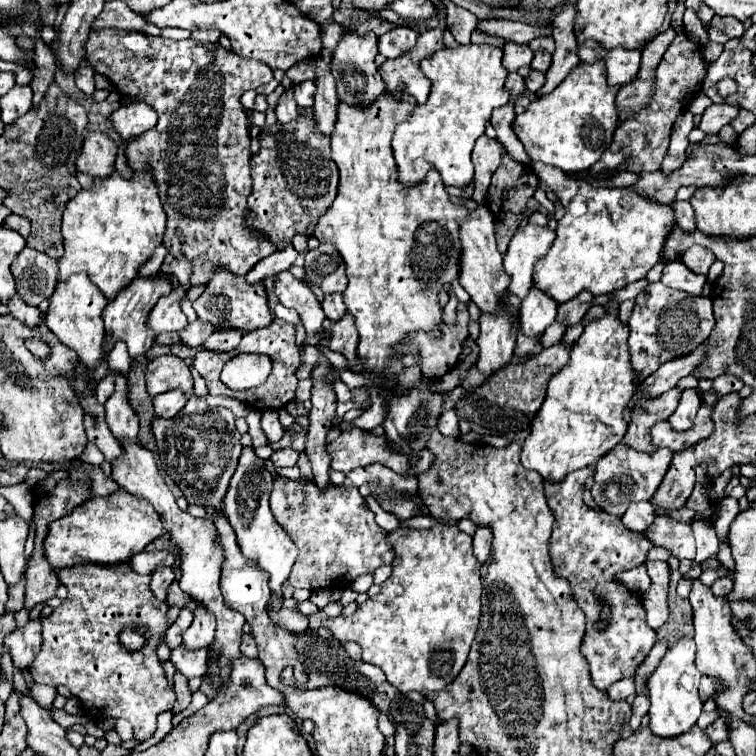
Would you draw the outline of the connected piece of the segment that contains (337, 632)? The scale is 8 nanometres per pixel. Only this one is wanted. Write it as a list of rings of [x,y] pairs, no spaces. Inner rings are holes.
[[[437,524],[429,530],[397,528],[393,532],[387,532],[387,542],[395,552],[395,558],[391,564],[393,574],[381,584],[381,592],[365,600],[353,616],[327,618],[319,610],[309,616],[309,628],[317,630],[325,626],[343,644],[355,640],[363,648],[363,660],[379,666],[385,672],[387,680],[403,694],[413,690],[421,694],[445,690],[459,676],[461,668],[467,662],[467,654],[481,616],[481,564],[473,556],[471,536],[461,532],[457,526]]]

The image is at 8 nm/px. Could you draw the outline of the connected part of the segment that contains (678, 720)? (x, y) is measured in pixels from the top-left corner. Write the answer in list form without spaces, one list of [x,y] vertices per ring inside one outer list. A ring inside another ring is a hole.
[[[683,636],[677,640],[675,646],[671,646],[667,650],[667,654],[659,662],[659,666],[649,676],[649,682],[647,682],[649,700],[651,700],[649,728],[655,730],[657,736],[683,734],[683,730],[689,730],[697,722],[697,718],[703,710],[703,700],[699,696],[701,674],[695,668],[695,654],[697,654],[695,640],[691,636]],[[651,690],[653,690],[653,694],[651,694]]]

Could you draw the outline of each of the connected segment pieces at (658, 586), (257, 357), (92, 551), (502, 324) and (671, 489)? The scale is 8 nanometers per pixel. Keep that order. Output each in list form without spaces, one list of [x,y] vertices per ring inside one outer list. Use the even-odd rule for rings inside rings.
[[[649,560],[645,562],[647,572],[651,576],[651,586],[647,592],[643,592],[643,606],[647,610],[647,624],[651,628],[659,628],[669,618],[669,564],[661,560]]]
[[[237,354],[221,372],[221,382],[233,390],[247,390],[263,384],[271,374],[273,362],[265,354]]]
[[[119,490],[117,494],[107,496],[107,498],[93,496],[87,502],[83,502],[81,506],[77,506],[71,514],[51,522],[49,532],[47,532],[45,540],[43,540],[43,550],[45,550],[45,558],[49,560],[49,564],[55,570],[77,566],[77,564],[105,564],[105,566],[109,566],[109,564],[127,562],[127,558],[131,558],[129,566],[131,566],[133,572],[151,574],[151,570],[155,570],[155,568],[175,564],[175,556],[169,550],[151,550],[151,552],[145,550],[145,546],[151,544],[155,538],[159,538],[163,532],[165,532],[165,528],[161,524],[161,518],[159,518],[159,514],[155,514],[155,510],[151,508],[149,502],[143,502],[139,498],[131,498],[131,494],[127,494],[125,490]]]
[[[505,310],[499,314],[481,314],[479,318],[481,334],[477,338],[479,362],[477,370],[485,380],[489,380],[497,370],[507,366],[513,358],[515,348],[515,326]]]
[[[689,446],[673,454],[673,462],[651,502],[665,510],[683,508],[683,502],[691,496],[695,484],[695,446]]]

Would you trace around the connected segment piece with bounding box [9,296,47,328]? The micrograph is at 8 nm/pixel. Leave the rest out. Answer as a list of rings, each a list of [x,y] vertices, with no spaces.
[[[15,296],[9,302],[9,310],[11,310],[11,316],[15,316],[17,320],[21,320],[25,326],[31,326],[31,328],[39,326],[47,316],[47,312],[41,312],[35,306],[27,306],[19,296]]]

